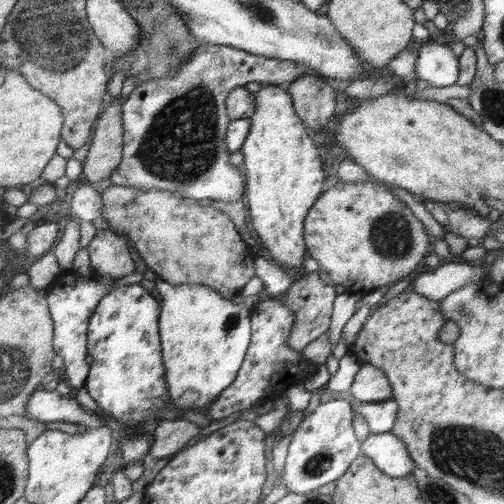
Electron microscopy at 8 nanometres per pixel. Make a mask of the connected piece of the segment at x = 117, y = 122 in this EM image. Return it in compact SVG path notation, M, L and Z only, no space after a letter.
M120 95L112 98L110 107L98 122L88 154L83 160L86 183L106 180L121 163L123 153L123 125Z

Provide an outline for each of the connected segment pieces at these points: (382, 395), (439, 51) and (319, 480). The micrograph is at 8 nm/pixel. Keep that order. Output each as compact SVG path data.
M368 363L362 364L348 393L355 398L355 403L376 402L392 398L391 384L384 371Z
M430 40L418 43L418 64L414 76L417 80L426 80L430 85L446 87L454 84L458 78L458 58L450 48L442 46L442 40Z
M334 399L320 403L310 416L302 419L292 433L282 476L278 474L275 486L269 486L269 490L284 483L288 493L307 494L346 475L361 454L361 443L353 428L354 407L348 399Z

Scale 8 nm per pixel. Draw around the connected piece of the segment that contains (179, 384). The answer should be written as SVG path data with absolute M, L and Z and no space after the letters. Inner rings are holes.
M158 279L155 287L162 295L161 348L171 407L188 410L214 402L232 384L245 359L250 312L206 285L173 285Z

